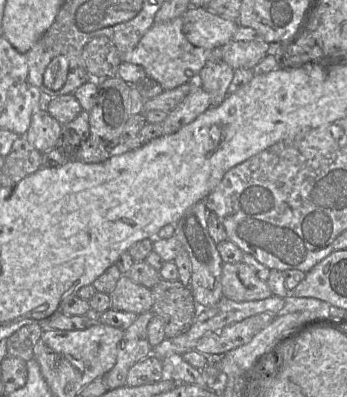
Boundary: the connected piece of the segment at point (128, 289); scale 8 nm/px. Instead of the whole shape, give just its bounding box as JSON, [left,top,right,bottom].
[109,275,152,314]

